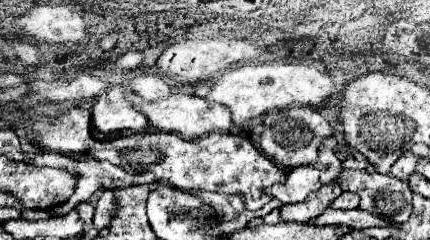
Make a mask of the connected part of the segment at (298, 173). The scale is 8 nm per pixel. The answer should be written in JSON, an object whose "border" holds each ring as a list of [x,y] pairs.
{"border":[[[295,167],[287,173],[287,183],[273,185],[267,189],[275,199],[283,203],[299,203],[305,201],[309,193],[317,191],[323,183],[319,181],[319,171],[313,167]]]}

